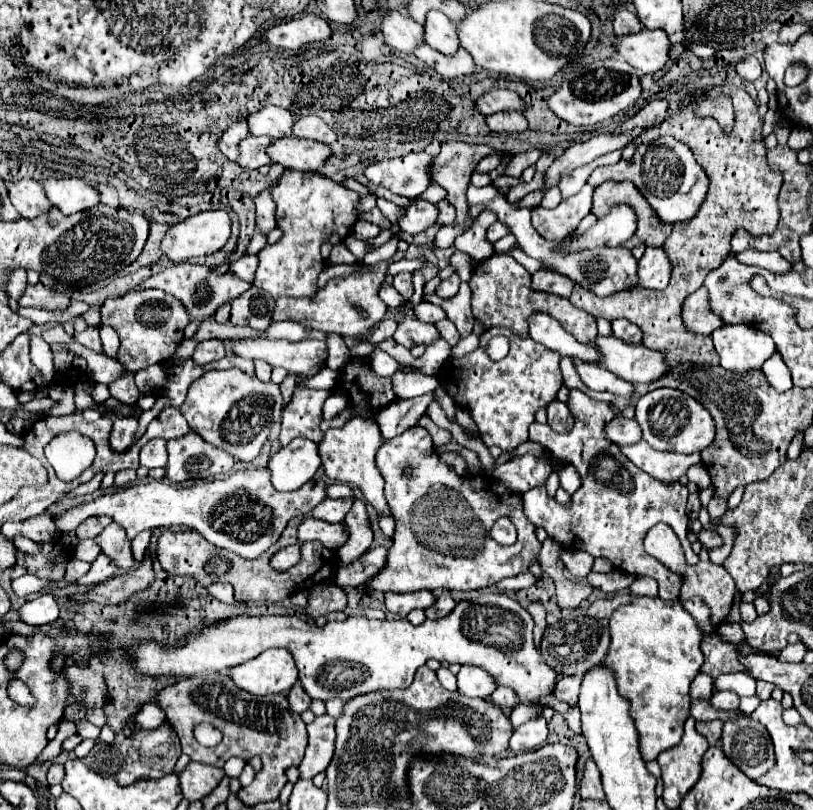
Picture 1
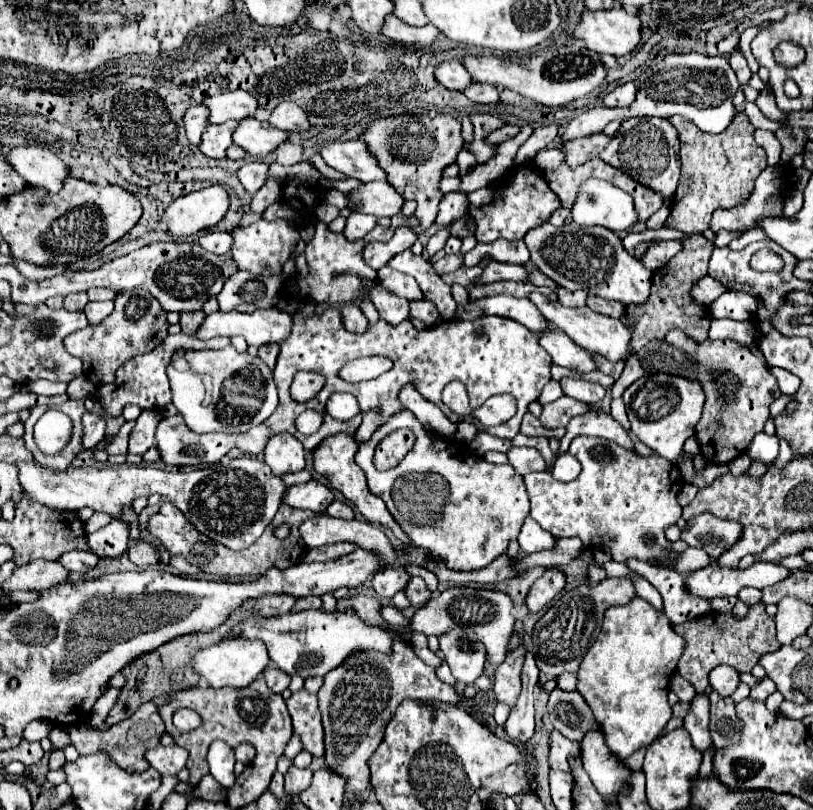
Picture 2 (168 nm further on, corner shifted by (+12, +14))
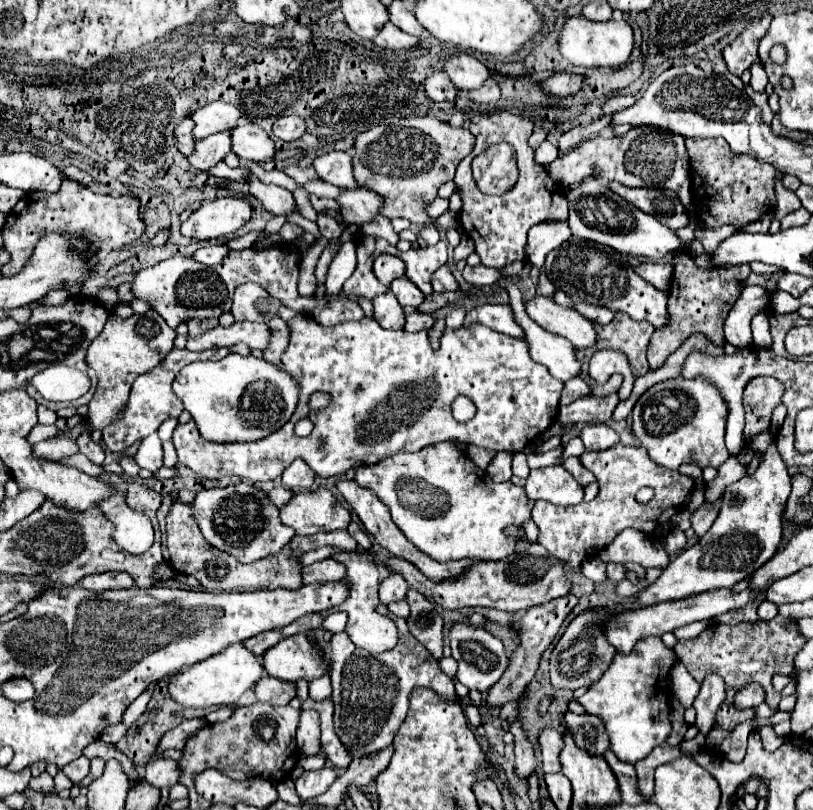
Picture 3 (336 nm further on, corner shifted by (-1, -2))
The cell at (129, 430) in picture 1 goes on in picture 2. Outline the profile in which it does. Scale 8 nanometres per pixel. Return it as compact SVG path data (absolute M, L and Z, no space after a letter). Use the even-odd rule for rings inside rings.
M85 412L83 414L83 424L85 424L85 434L83 434L83 448L91 450L105 438L105 416L95 414L95 412Z

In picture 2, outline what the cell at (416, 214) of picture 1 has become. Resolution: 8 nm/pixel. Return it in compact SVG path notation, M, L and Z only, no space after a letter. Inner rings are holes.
M375 180L363 184L359 190L351 192L351 202L357 212L361 214L373 214L377 218L393 218L401 214L403 208L403 196L391 188L385 180Z

